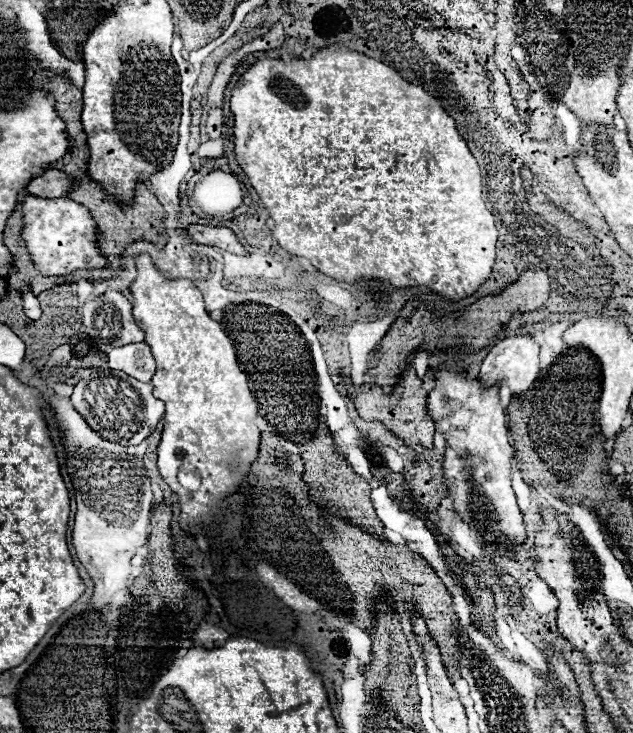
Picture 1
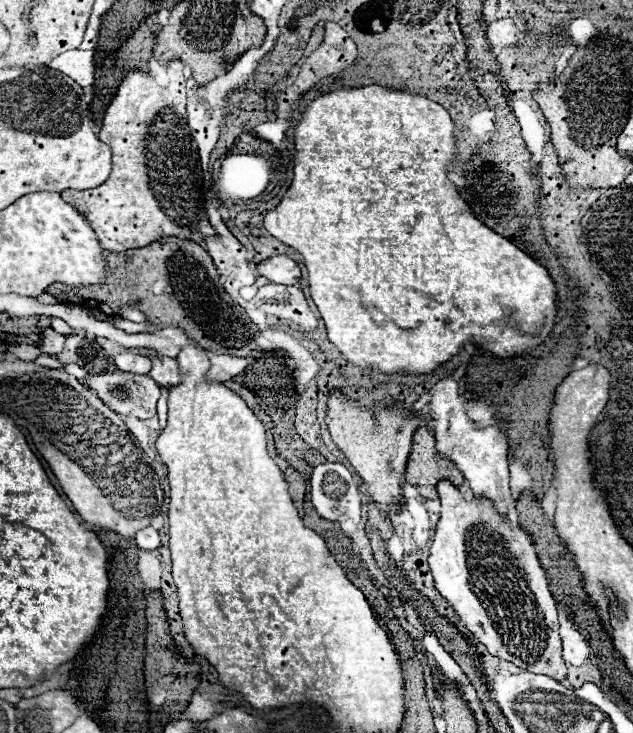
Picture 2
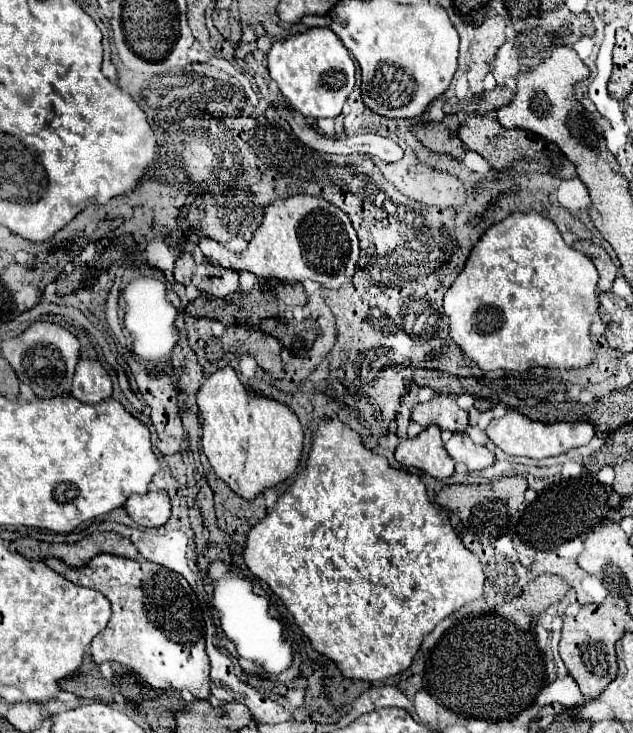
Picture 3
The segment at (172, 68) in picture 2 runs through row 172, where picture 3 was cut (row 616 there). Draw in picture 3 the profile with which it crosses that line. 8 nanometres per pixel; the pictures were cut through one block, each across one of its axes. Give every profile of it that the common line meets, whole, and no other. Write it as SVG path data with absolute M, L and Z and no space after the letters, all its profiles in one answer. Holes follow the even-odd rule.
M100 554L98 558L92 558L90 564L84 568L72 568L58 558L44 558L46 566L50 566L54 572L70 580L72 584L92 588L100 594L104 594L112 604L112 616L108 620L108 626L92 640L90 644L90 656L96 664L102 662L118 662L136 674L140 674L152 688L174 688L174 690L190 690L194 698L208 700L210 698L210 662L206 656L206 634L204 634L204 620L202 610L198 604L196 594L192 592L190 584L184 576L178 572L172 572L164 566L158 566L154 562L146 560L130 560L122 556L112 554Z

